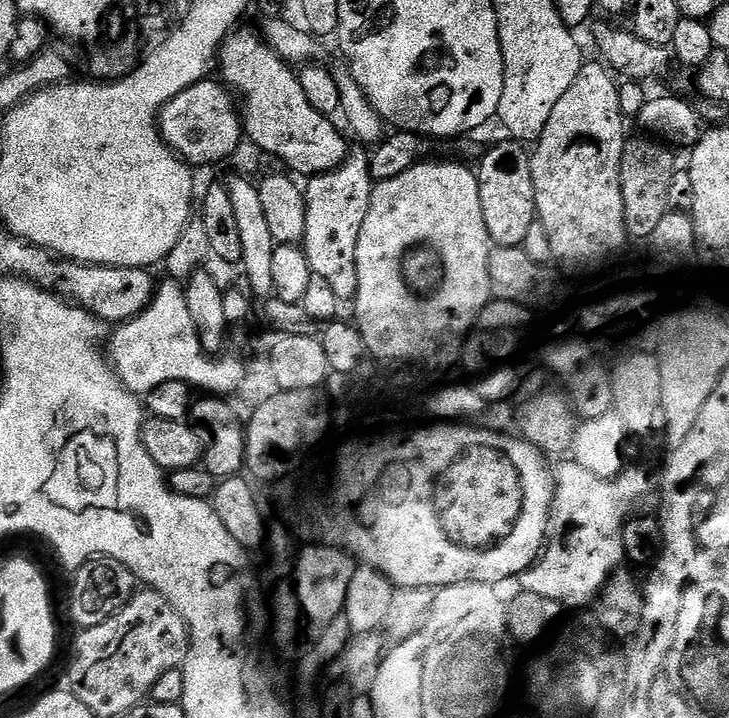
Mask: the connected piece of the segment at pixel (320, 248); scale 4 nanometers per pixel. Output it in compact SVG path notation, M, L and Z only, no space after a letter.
M353 149L340 166L311 177L304 186L306 228L301 240L304 256L307 258L308 266L313 275L326 278L326 282L330 284L330 290L334 292L337 298L344 298L344 296L348 298L355 293L357 230L360 228L361 220L368 209L369 199L372 197L374 187L369 172L369 155L365 149L357 149Z

